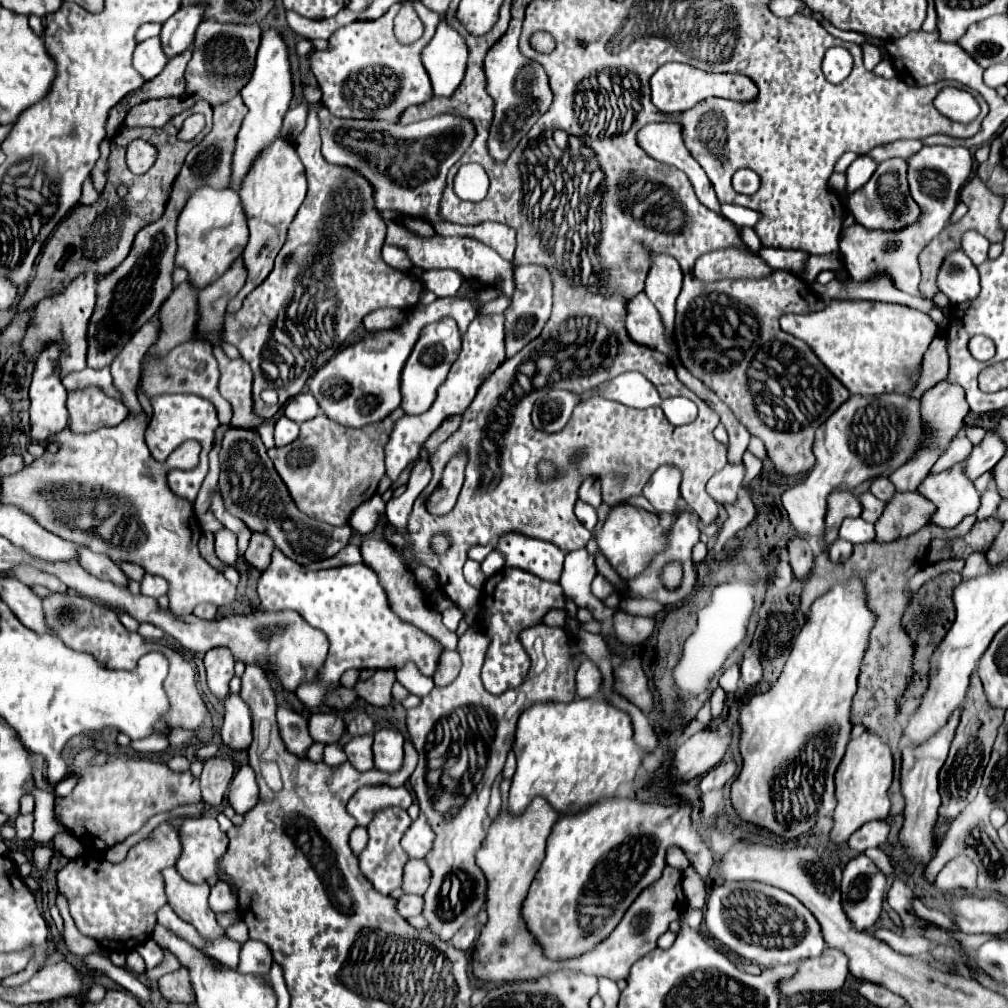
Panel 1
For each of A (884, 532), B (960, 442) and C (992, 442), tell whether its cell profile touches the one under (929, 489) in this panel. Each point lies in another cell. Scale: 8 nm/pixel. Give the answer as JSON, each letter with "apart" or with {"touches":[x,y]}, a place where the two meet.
{"A":{"touches":[928,500]},"B":{"touches":[947,468]},"C":{"touches":[965,474]}}

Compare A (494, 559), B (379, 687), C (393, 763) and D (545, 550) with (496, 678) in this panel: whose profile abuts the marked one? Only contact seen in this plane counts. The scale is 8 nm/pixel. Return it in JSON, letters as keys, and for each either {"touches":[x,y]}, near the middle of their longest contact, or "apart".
{"A":{"touches":[495,572]},"B":"apart","C":"apart","D":{"touches":[532,574]}}

